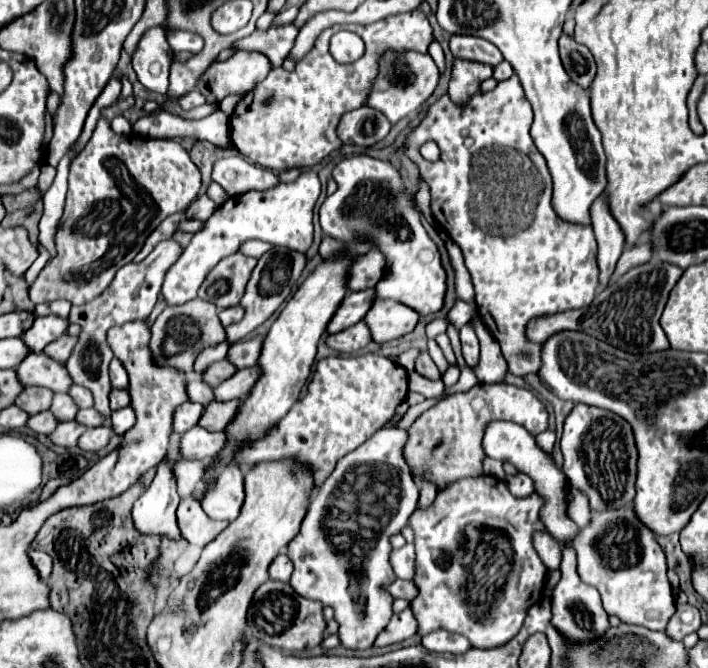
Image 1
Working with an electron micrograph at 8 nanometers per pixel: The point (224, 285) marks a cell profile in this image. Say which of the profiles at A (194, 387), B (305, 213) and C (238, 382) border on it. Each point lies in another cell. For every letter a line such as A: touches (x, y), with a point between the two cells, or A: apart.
A: apart
B: touches (213, 268)
C: apart

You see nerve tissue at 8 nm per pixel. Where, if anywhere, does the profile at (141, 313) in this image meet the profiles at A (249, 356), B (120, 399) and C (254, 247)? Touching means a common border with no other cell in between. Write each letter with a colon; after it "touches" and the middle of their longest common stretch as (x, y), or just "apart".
A: apart
B: touches (108, 400)
C: apart

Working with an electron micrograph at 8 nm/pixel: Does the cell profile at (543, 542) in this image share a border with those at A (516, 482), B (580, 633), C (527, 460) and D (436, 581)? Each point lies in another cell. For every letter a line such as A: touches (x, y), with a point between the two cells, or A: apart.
A: apart
B: touches (561, 557)
C: touches (553, 537)
D: touches (536, 551)

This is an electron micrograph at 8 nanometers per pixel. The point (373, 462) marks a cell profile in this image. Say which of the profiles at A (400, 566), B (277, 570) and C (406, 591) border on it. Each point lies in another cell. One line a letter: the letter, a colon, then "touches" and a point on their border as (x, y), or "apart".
A: touches (391, 564)
B: touches (292, 565)
C: touches (387, 590)

